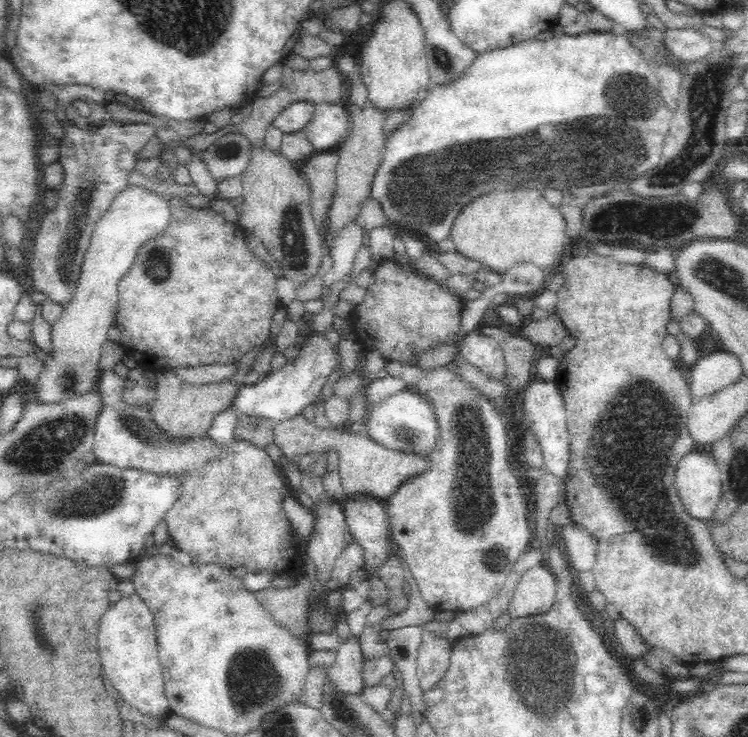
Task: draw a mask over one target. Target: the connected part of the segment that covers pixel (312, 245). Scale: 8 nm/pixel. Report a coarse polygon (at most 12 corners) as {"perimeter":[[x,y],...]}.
{"perimeter":[[250,143],[237,224],[297,283],[324,254],[312,183],[280,148]]}

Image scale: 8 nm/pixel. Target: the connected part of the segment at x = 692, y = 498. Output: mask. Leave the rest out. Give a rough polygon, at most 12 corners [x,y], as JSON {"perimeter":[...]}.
{"perimeter":[[707,450],[690,451],[675,478],[683,507],[708,521],[722,496]]}

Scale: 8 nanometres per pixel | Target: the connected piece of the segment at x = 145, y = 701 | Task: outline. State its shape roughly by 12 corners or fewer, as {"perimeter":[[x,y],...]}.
{"perimeter":[[135,592],[101,616],[103,675],[144,714],[171,712],[154,613]]}

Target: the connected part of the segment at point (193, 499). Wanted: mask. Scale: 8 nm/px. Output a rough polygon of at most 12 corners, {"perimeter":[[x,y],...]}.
{"perimeter":[[101,379],[96,460],[175,485],[193,565],[306,576],[284,465],[175,435]]}

